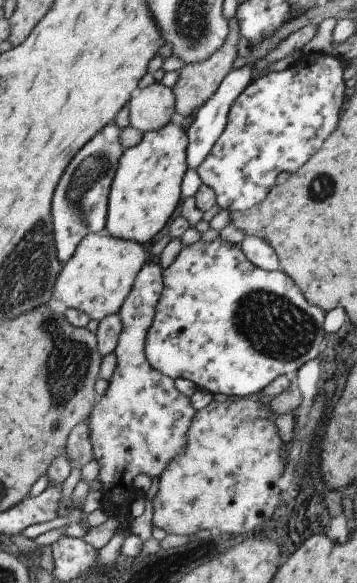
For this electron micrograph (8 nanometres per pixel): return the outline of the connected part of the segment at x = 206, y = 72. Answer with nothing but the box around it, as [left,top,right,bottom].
[171,23,238,118]

